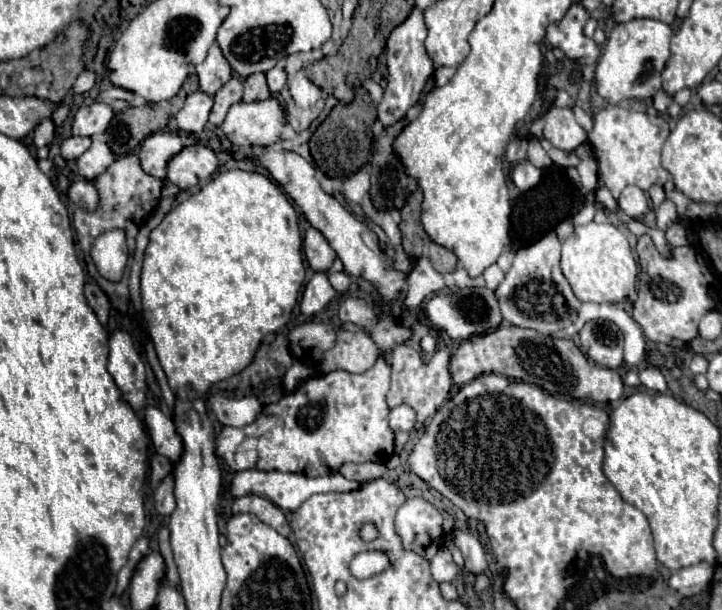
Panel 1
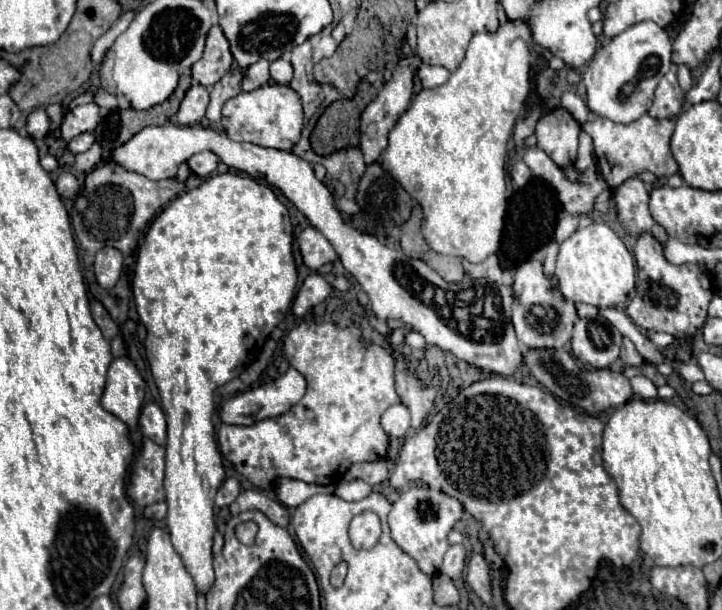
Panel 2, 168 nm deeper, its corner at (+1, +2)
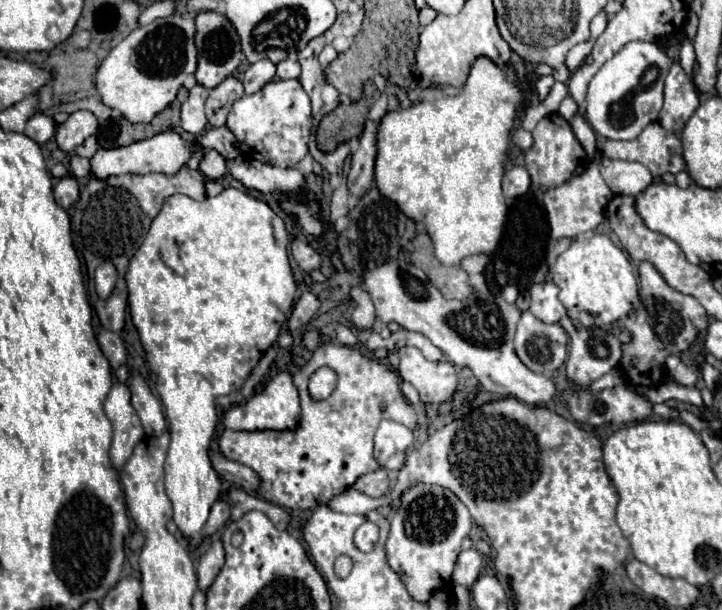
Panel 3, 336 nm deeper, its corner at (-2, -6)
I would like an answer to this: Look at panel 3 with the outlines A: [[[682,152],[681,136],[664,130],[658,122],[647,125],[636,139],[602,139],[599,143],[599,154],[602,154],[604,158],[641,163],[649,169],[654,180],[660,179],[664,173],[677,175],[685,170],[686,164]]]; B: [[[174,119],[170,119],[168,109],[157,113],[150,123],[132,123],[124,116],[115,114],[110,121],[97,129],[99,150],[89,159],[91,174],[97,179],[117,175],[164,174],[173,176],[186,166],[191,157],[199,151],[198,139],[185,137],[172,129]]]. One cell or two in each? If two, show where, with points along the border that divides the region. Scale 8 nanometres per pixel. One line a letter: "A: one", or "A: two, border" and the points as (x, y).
A: one
B: two, border (172, 130), (163, 130), (148, 138), (136, 140), (127, 145), (99, 148)

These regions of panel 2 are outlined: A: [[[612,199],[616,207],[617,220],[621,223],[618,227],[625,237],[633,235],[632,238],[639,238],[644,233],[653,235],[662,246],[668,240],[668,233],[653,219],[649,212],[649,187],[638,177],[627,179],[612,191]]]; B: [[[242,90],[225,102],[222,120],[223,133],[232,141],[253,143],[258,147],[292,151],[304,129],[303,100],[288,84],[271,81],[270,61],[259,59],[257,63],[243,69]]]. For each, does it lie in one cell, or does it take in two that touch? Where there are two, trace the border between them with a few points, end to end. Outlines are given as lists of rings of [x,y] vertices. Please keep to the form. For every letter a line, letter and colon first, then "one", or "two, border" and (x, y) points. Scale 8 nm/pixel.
A: one
B: two, border (271, 81), (251, 90), (241, 90)

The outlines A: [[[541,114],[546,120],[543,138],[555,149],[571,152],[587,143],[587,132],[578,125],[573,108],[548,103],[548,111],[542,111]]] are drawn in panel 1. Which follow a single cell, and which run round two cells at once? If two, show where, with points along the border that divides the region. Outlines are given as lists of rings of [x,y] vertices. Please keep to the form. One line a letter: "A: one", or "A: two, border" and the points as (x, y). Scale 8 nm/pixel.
A: one

